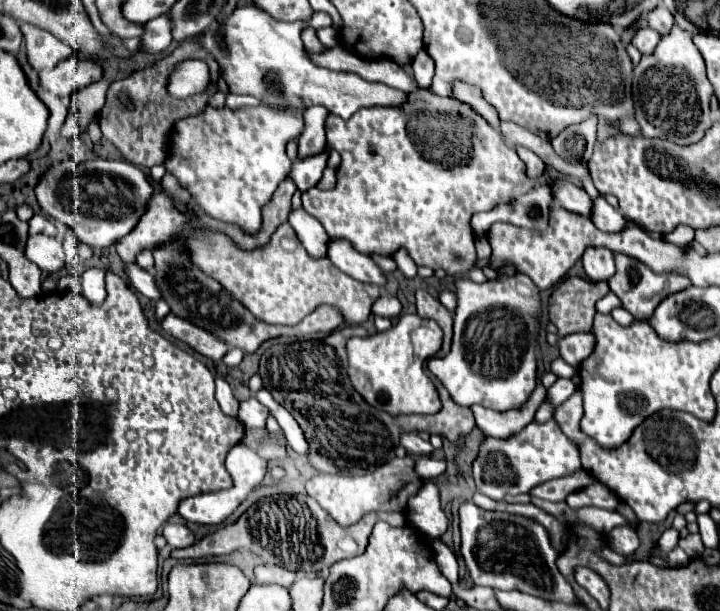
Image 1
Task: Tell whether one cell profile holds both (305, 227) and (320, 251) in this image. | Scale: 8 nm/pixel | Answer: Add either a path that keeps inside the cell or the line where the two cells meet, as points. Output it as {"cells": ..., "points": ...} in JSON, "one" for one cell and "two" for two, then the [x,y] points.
{"cells":"one","points":[[310,239]]}

